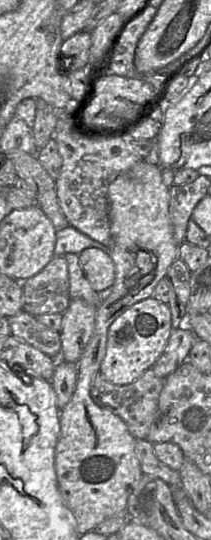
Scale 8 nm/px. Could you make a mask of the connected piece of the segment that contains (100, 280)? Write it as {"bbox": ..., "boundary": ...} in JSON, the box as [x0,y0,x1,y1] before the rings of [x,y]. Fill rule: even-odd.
{"bbox":[79,248,115,292],"boundary":[[[87,248],[79,254],[79,263],[93,290],[96,292],[112,287],[115,267],[110,255],[99,248]]]}

